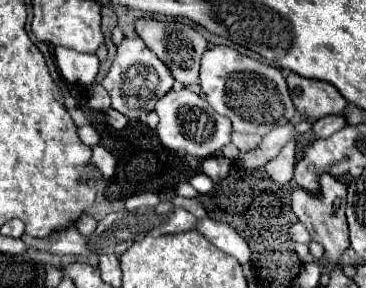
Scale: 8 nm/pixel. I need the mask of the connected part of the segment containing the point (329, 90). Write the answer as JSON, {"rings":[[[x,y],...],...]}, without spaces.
{"rings":[[[289,73],[287,85],[293,103],[303,117],[321,119],[333,113],[341,113],[347,105],[343,95],[331,83],[305,79],[297,73]]]}

